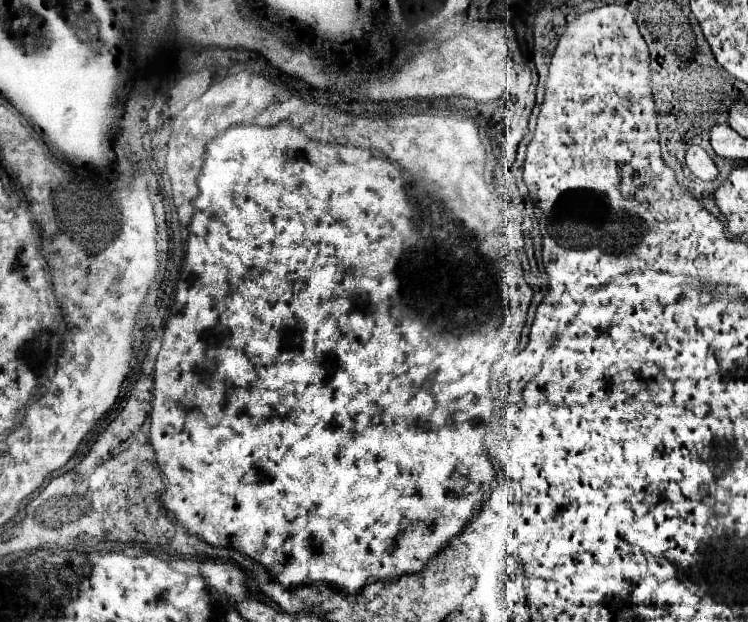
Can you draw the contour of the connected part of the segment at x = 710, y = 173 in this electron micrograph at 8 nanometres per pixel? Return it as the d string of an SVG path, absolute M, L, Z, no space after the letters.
M690 145L686 149L686 165L700 179L714 179L718 175L718 169L712 157L698 145Z

